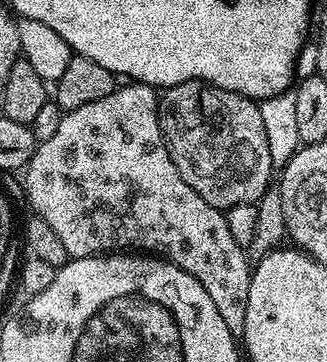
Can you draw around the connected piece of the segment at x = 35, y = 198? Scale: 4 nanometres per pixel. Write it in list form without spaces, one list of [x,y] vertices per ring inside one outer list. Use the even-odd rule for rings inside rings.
[[[126,82],[123,85],[123,88],[122,85],[115,87],[108,98],[100,98],[100,102],[88,102],[88,106],[65,113],[56,134],[35,147],[24,169],[26,196],[34,207],[33,215],[52,226],[70,258],[137,250],[169,260],[180,270],[192,274],[192,278],[208,290],[208,298],[212,298],[216,310],[220,310],[224,326],[228,326],[234,337],[241,337],[244,313],[248,311],[252,271],[247,249],[232,238],[223,209],[208,206],[208,202],[204,202],[204,198],[200,198],[200,194],[180,178],[180,170],[176,170],[160,130],[159,93],[149,84]]]

